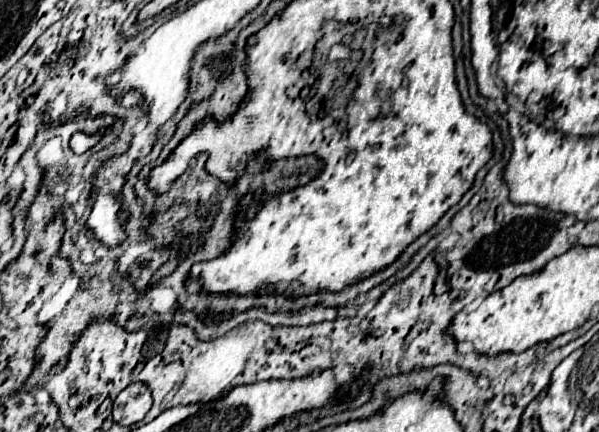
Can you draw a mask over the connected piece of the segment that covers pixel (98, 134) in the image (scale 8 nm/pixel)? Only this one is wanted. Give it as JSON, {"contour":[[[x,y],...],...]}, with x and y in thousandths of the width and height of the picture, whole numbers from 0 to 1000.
{"contour":[[[182,292],[182,296],[165,296],[165,301],[159,301],[159,306],[152,306],[152,310],[142,310],[142,306],[125,306],[125,310],[119,310],[119,324],[115,324],[115,343],[119,343],[119,352],[122,356],[129,356],[129,361],[135,361],[135,356],[142,356],[145,347],[152,347],[175,310],[182,310],[189,296]]]}

